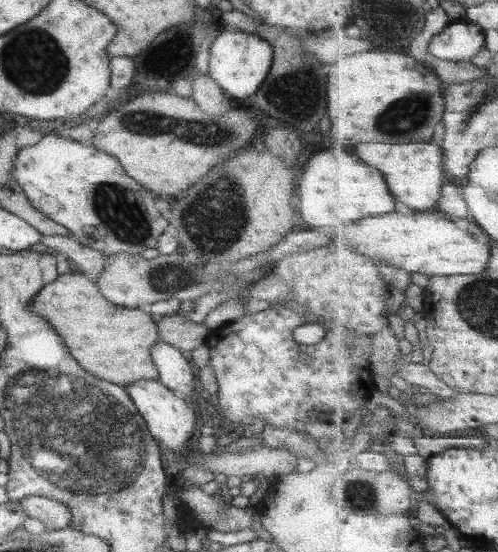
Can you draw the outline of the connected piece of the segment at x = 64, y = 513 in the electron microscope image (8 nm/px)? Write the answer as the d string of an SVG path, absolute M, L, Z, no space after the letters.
M24 496L19 504L24 514L40 520L46 531L66 527L71 517L66 505L42 496Z

